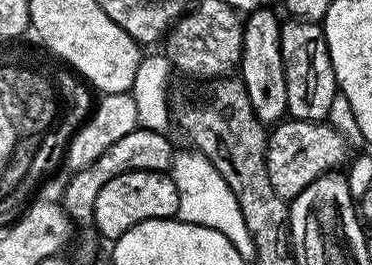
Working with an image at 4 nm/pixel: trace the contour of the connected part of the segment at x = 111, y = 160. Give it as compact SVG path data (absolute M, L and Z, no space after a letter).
M138 127L135 131L123 135L123 139L111 143L111 147L105 149L105 154L94 165L90 165L87 169L78 169L72 174L73 178L65 189L65 201L63 200L65 212L74 222L92 222L95 199L114 175L131 169L146 169L152 173L166 172L172 166L175 156L175 148L173 149L167 137L164 132Z

